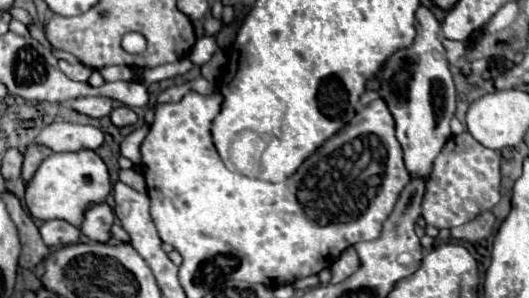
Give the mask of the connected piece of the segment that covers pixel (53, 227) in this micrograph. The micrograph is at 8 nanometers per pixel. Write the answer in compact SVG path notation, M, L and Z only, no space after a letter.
M52 219L44 221L40 227L40 235L48 247L60 247L60 245L72 245L80 239L80 229L70 225L68 221Z

